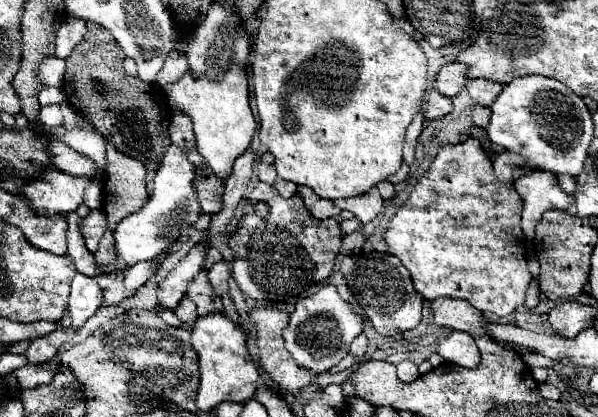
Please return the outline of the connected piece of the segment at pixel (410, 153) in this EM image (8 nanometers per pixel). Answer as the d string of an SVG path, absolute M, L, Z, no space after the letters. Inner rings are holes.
M416 114L414 120L410 122L408 130L406 130L406 138L404 138L404 162L412 164L414 162L414 152L416 152L416 144L418 144L418 136L422 132L422 122L424 116Z

